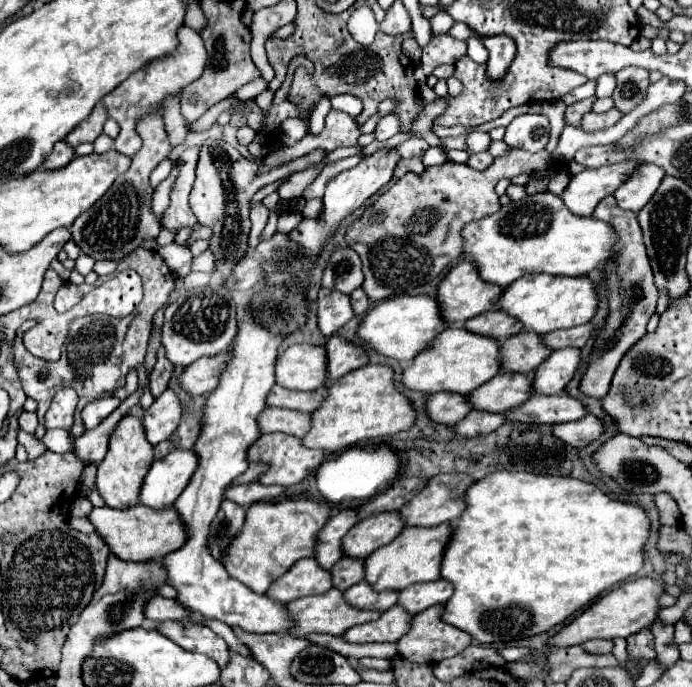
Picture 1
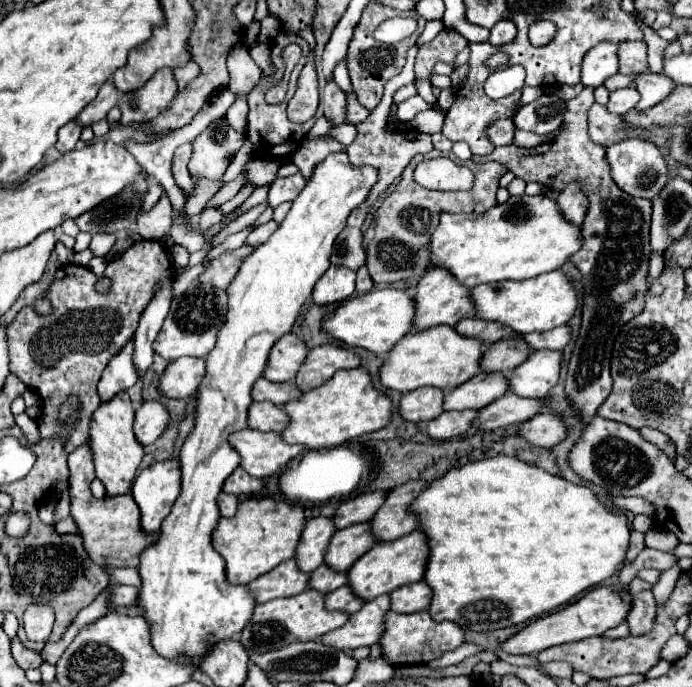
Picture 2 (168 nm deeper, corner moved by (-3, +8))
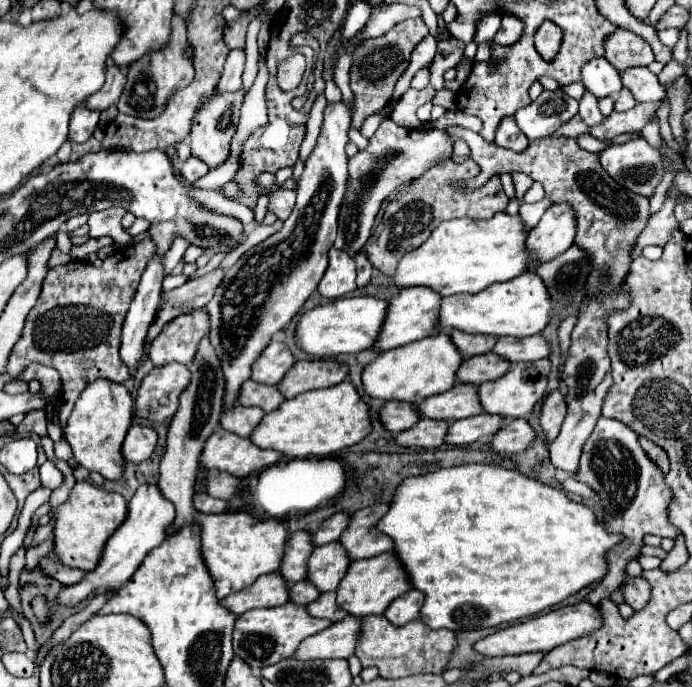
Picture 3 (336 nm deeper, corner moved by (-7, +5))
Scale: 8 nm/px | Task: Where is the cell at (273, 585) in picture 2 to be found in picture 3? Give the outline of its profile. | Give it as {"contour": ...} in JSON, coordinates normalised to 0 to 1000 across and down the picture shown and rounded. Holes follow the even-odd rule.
{"contour":[[[405,833],[382,836],[358,856],[332,865],[321,873],[324,882],[329,882],[338,894],[353,894],[364,885],[387,885],[387,882],[405,882],[416,876],[416,847],[408,841]]]}

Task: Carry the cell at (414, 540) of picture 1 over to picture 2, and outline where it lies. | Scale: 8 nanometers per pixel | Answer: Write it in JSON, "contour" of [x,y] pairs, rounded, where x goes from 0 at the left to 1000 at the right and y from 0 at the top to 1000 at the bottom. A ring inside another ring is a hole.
{"contour":[[[595,773],[566,790],[543,790],[532,805],[526,805],[503,831],[503,854],[523,875],[538,875],[546,866],[566,863],[569,857],[601,849],[613,840],[613,822],[618,817],[618,793],[610,773]]]}

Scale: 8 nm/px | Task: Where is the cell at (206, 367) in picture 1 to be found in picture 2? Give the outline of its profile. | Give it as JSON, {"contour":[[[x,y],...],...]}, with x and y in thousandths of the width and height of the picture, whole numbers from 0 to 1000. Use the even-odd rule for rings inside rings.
{"contour":[[[260,520],[246,525],[231,546],[228,569],[243,581],[277,578],[295,549],[295,523]]]}

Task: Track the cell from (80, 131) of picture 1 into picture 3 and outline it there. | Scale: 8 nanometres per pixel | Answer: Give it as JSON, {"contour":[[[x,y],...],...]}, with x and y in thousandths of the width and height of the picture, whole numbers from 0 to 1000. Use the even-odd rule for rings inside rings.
{"contour":[[[156,90],[150,125],[139,137],[133,137],[133,143],[127,143],[127,148],[121,148],[121,154],[136,163],[150,163],[153,157],[159,157],[162,151],[171,148],[171,143],[179,131],[179,122],[182,122],[182,111],[176,108],[176,102],[165,90]]]}

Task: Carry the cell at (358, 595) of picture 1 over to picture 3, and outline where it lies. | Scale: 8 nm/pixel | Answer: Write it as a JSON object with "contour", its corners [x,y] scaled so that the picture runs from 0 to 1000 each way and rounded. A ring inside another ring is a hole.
{"contour":[[[468,862],[460,868],[460,873],[445,879],[445,891],[457,900],[474,900],[480,905],[488,905],[503,897],[503,891],[491,888],[486,882],[486,862]]]}

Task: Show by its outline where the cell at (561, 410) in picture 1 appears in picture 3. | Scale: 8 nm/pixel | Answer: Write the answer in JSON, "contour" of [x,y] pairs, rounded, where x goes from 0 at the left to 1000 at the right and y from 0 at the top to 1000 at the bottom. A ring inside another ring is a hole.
{"contour":[[[697,600],[691,606],[679,606],[671,611],[659,611],[656,617],[650,617],[650,629],[647,629],[645,643],[671,649],[671,646],[682,646],[688,640],[711,638],[725,623],[728,611],[731,611],[728,606],[705,603],[705,600]]]}

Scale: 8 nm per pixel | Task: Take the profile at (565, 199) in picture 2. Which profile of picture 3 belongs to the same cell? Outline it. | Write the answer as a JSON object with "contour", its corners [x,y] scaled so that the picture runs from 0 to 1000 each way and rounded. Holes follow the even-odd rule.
{"contour":[[[818,294],[801,297],[798,303],[792,303],[777,329],[772,329],[763,344],[766,370],[775,370],[780,381],[809,373],[829,355],[832,329],[835,326],[829,303]]]}

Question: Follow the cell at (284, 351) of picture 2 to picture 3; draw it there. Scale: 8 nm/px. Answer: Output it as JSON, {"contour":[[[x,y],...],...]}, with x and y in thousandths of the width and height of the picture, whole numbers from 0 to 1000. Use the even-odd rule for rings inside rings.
{"contour":[[[393,495],[382,515],[370,524],[370,533],[364,539],[364,553],[376,559],[399,562],[413,547],[413,541],[428,530],[428,518],[419,512],[419,507],[410,498]]]}

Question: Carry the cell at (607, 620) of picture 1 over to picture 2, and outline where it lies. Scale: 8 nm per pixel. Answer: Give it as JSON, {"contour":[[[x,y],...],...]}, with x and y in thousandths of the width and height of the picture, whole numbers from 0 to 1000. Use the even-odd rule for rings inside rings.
{"contour":[[[896,852],[861,854],[861,857],[850,860],[841,872],[818,881],[815,886],[806,886],[801,892],[792,892],[792,895],[769,904],[766,910],[751,916],[746,924],[740,924],[728,936],[723,936],[723,945],[731,951],[740,951],[740,953],[775,953],[801,939],[870,924],[873,918],[896,910],[908,898],[910,881],[913,881],[913,869],[905,860],[905,854],[896,854]]]}

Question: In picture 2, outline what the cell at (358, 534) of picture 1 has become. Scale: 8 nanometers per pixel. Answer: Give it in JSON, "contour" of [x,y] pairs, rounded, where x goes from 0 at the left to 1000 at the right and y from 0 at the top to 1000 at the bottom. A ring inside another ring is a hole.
{"contour":[[[520,761],[512,767],[491,770],[480,779],[471,808],[468,808],[468,822],[474,822],[480,831],[503,831],[509,820],[526,808],[538,796],[538,773],[532,761]]]}

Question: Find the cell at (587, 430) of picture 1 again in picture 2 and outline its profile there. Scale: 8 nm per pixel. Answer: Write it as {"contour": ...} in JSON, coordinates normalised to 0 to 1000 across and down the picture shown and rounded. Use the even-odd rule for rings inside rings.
{"contour":[[[780,601],[751,616],[749,633],[772,651],[801,651],[815,639],[815,619],[801,601]]]}

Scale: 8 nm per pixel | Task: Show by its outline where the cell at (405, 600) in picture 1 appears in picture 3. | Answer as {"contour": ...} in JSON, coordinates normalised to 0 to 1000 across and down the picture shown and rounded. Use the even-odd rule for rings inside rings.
{"contour":[[[595,856],[592,862],[575,868],[555,891],[555,897],[569,908],[569,911],[581,911],[590,908],[595,902],[601,902],[607,897],[607,885],[613,879],[613,865],[601,856]]]}

